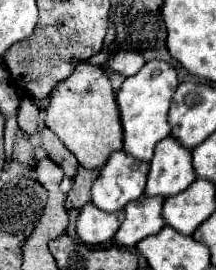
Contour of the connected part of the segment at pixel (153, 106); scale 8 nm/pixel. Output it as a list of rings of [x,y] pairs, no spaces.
[[[149,61],[137,75],[125,79],[117,93],[117,105],[121,109],[121,123],[125,131],[125,153],[133,155],[139,161],[151,161],[155,145],[171,133],[171,127],[167,125],[167,111],[177,87],[177,71],[165,61]]]

